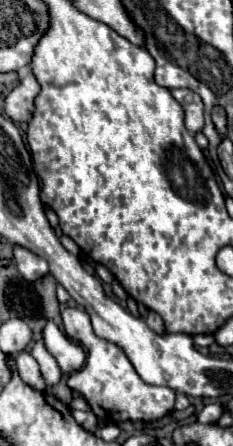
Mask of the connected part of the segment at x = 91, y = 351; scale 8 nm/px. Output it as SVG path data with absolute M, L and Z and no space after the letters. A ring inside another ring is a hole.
M64 308L62 310L64 332L68 338L76 340L86 350L86 364L80 372L68 376L68 386L80 392L90 404L92 412L106 422L124 422L124 420L144 420L152 422L166 416L174 408L176 392L168 386L150 386L146 384L134 370L132 362L124 354L124 350L108 340L102 340L94 334L88 314L80 308Z

